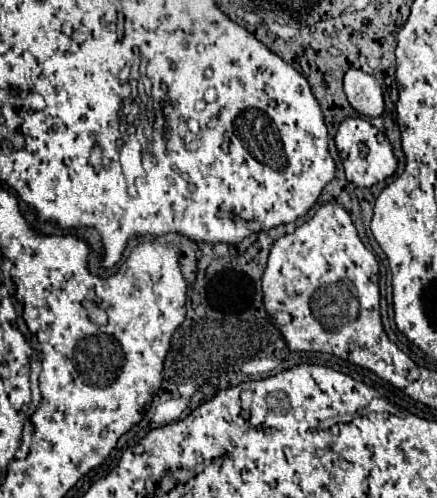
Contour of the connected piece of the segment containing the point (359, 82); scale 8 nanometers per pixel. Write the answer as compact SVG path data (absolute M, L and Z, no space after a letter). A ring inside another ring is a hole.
M350 68L344 74L344 92L354 110L358 110L362 116L374 118L384 112L384 96L382 88L376 82L374 76Z

